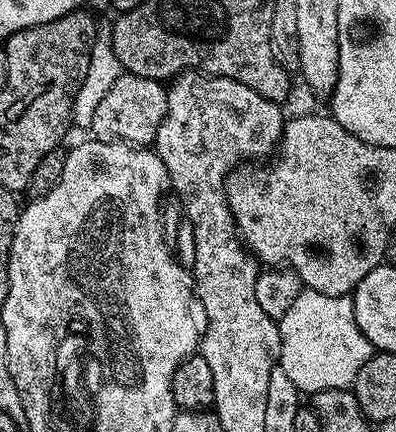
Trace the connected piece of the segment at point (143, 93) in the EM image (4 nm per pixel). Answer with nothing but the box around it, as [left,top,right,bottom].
[90,72,167,147]

